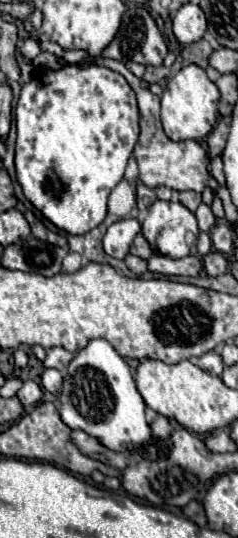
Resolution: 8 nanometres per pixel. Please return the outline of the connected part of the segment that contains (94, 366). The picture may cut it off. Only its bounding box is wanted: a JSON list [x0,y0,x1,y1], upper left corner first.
[59,339,157,451]

